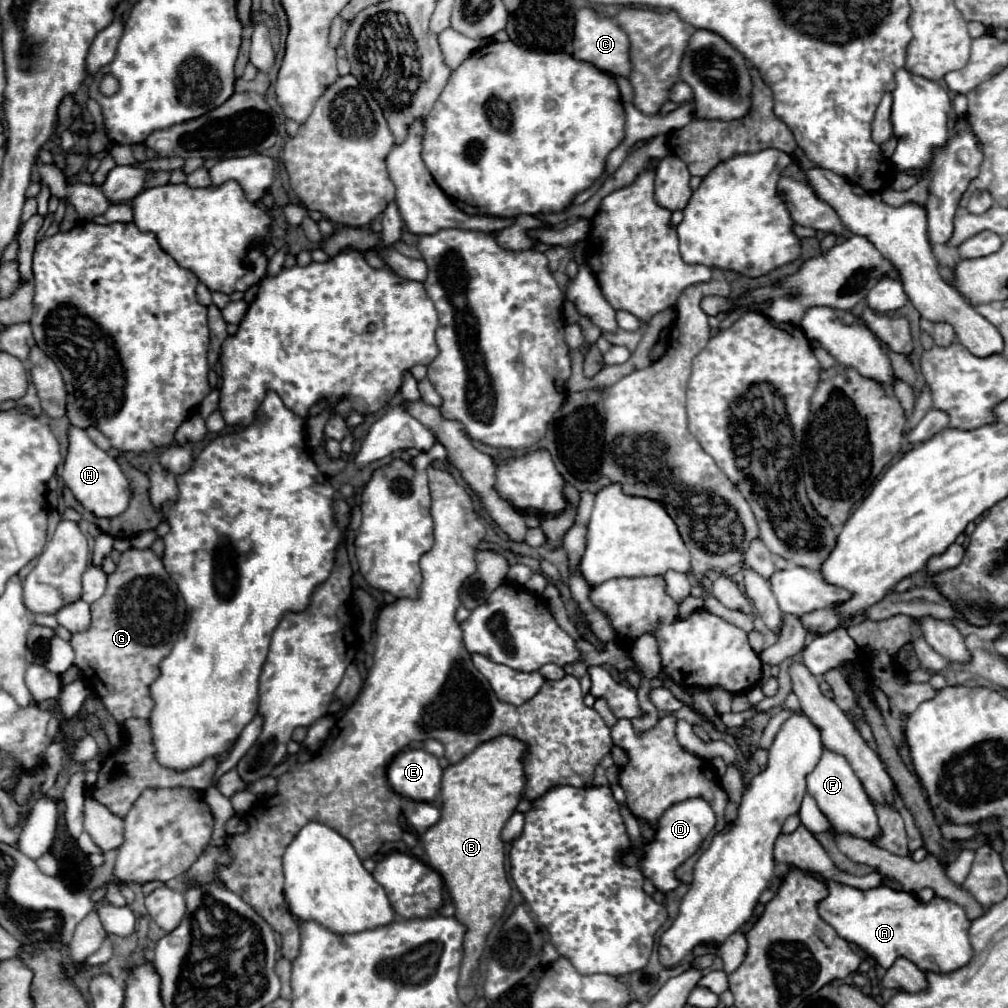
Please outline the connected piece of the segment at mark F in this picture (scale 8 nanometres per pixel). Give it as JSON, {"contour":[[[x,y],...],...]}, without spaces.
{"contour":[[[824,749],[824,755],[816,769],[808,775],[808,793],[814,797],[820,811],[828,817],[834,831],[846,833],[852,837],[860,837],[866,841],[876,841],[882,837],[882,829],[878,825],[878,815],[874,809],[874,803],[868,799],[866,791],[862,789],[862,783],[854,775],[852,767],[842,755],[836,755],[828,749]]]}

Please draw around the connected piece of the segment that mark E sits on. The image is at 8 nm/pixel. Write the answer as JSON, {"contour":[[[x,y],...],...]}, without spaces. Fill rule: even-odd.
{"contour":[[[406,749],[390,763],[388,781],[402,797],[414,801],[434,801],[440,793],[442,767],[428,751]]]}

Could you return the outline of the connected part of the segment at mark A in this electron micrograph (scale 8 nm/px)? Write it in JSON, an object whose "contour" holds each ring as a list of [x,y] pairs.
{"contour":[[[826,881],[826,885],[830,895],[818,907],[822,919],[830,923],[842,939],[856,943],[872,955],[884,969],[890,969],[898,957],[906,957],[924,973],[950,973],[970,961],[970,921],[964,909],[956,903],[946,903],[946,899],[938,897],[930,903],[920,903],[916,895],[894,891],[884,885],[868,891],[840,885],[836,881]]]}

